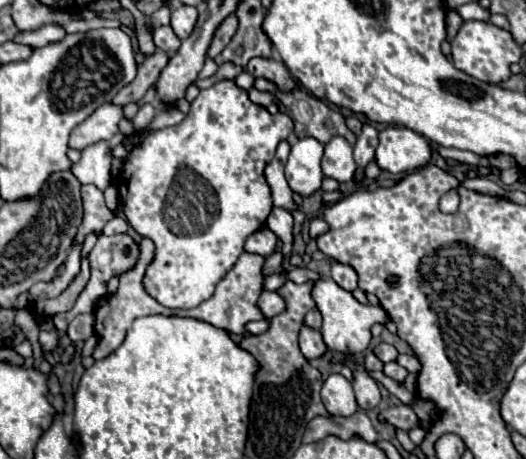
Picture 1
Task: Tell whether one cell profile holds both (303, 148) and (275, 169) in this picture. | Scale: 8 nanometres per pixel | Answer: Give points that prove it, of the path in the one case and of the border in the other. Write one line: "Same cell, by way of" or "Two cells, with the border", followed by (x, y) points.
Two cells, with the border (291, 141), (292, 149), (290, 149), (290, 156), (288, 161), (286, 161), (285, 174), (286, 179), (288, 179), (288, 185), (290, 185), (293, 192)

